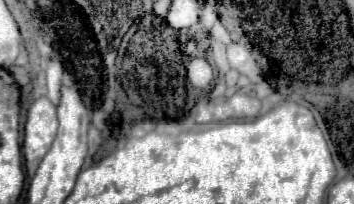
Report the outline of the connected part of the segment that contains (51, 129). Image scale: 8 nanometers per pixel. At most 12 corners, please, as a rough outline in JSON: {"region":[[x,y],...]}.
{"region":[[31,103],[23,155],[33,177],[55,139],[55,105]]}

